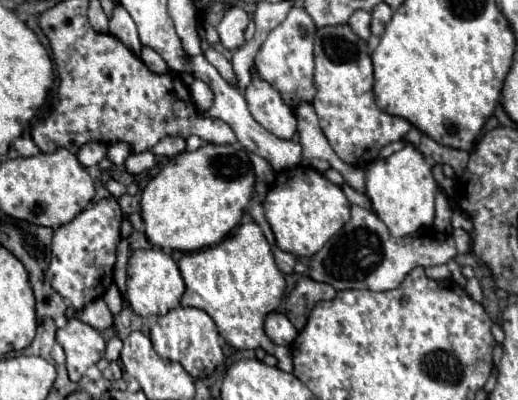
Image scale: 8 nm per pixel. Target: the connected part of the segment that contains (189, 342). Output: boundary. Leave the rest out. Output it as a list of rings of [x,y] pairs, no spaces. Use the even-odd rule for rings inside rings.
[[[176,307],[170,313],[158,317],[158,323],[150,329],[154,351],[162,359],[178,361],[192,377],[206,377],[224,362],[221,336],[208,313],[196,307]]]

